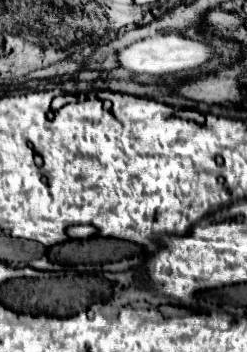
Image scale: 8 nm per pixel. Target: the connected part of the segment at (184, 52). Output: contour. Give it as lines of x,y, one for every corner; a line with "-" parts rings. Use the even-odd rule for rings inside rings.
154,35
118,51
118,67
130,73
144,73
144,75
164,75
164,73
178,73
184,69
196,69
206,63
214,55
214,47
206,45
204,41
192,41
180,35

